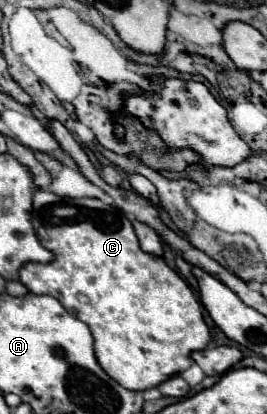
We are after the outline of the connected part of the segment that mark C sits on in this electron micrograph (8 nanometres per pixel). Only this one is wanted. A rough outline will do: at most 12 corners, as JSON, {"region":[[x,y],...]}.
{"region":[[38,189],[54,253],[18,281],[90,327],[132,391],[208,345],[200,301],[124,211]]}

